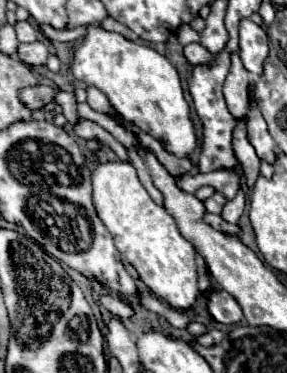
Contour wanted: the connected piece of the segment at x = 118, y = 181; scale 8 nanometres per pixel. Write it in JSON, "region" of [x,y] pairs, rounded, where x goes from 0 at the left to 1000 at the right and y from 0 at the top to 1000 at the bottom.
{"region":[[[439,432],[341,442],[321,469],[321,501],[341,582],[390,630],[425,694],[481,727],[502,764],[613,834],[676,823],[690,802],[676,662],[627,630],[606,582],[523,534],[481,485],[474,453]]]}

